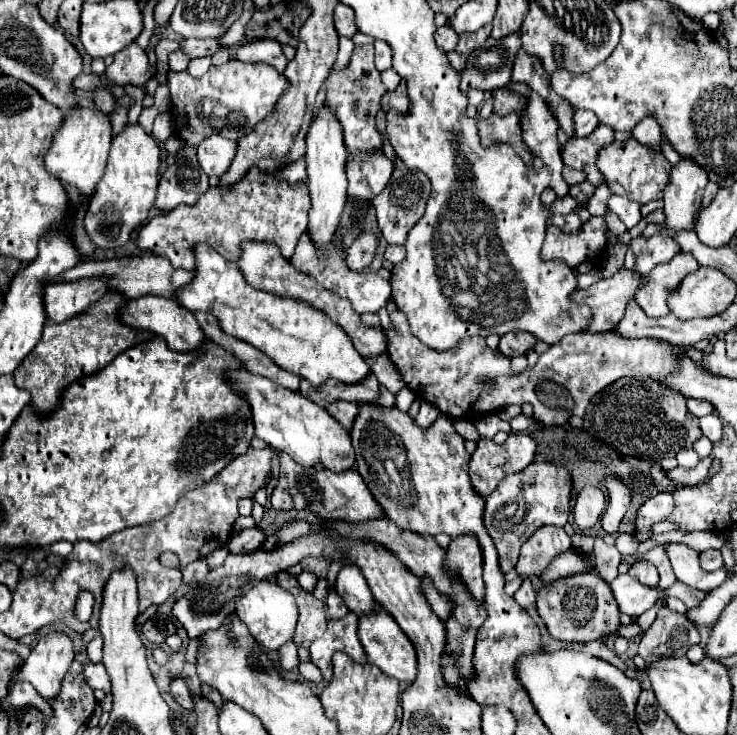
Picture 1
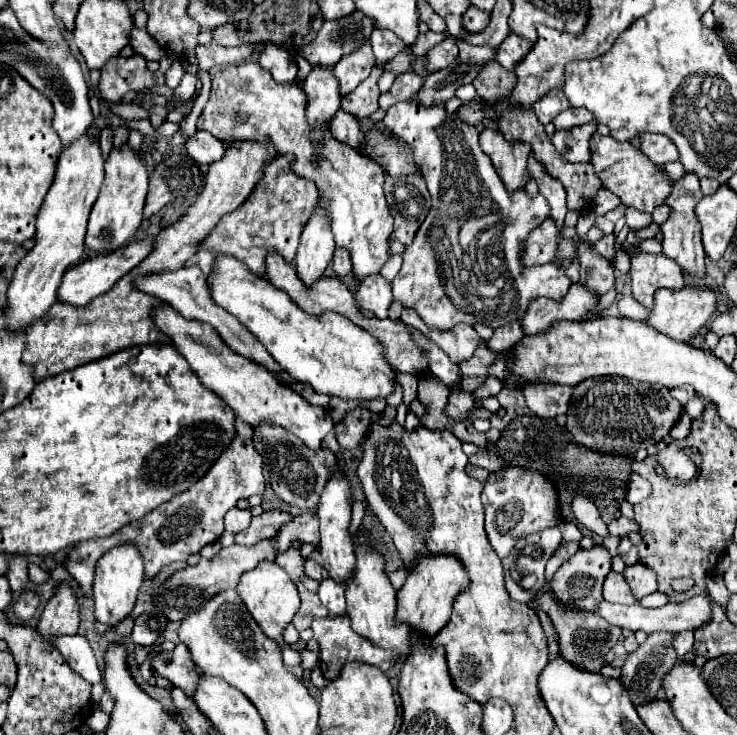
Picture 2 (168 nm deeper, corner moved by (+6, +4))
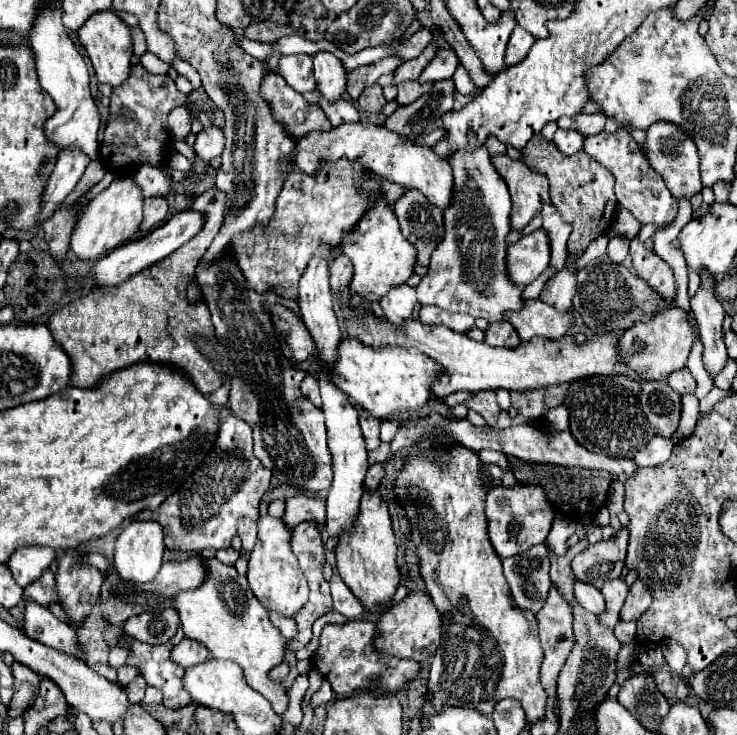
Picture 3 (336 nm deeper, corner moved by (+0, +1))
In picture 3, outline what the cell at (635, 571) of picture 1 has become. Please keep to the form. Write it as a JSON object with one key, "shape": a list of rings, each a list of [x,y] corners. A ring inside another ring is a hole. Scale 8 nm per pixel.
{"shape":[[[637,578],[621,608],[621,614],[619,614],[621,620],[637,620],[651,606],[651,600],[653,600],[651,594],[653,592],[649,588],[645,588],[645,584],[641,584],[641,580]]]}

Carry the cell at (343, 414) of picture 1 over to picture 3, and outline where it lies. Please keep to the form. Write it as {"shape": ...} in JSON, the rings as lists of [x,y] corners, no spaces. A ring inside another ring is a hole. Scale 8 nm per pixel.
{"shape":[[[359,410],[359,426],[363,430],[363,438],[367,442],[367,450],[375,450],[381,440],[379,440],[379,426],[383,420],[377,420],[375,416],[369,416],[369,412]]]}

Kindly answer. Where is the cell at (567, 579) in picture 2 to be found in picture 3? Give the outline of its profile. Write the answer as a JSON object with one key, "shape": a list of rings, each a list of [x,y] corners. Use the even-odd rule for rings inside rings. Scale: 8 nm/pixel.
{"shape":[[[627,528],[617,532],[609,542],[591,544],[571,560],[571,570],[579,582],[603,588],[607,580],[621,578],[627,552]]]}

